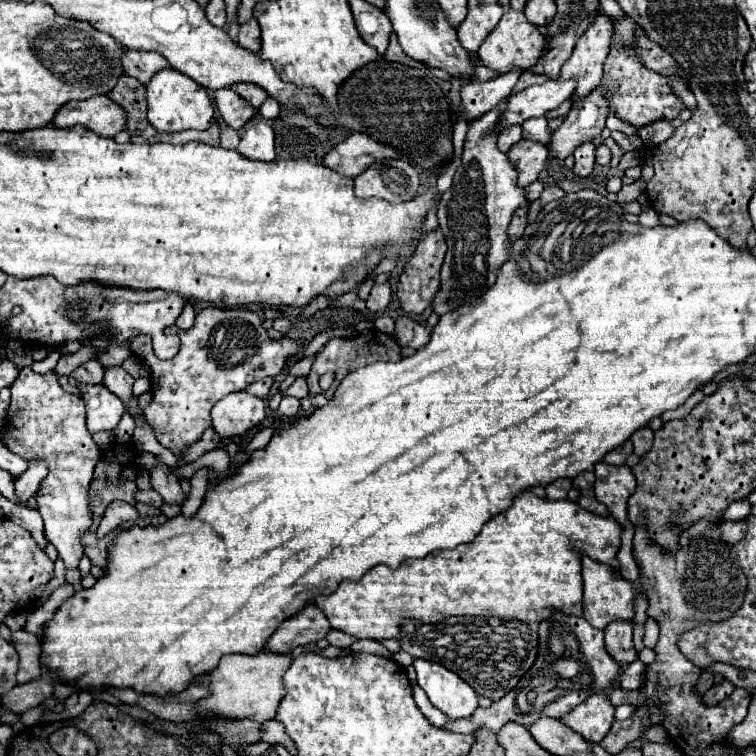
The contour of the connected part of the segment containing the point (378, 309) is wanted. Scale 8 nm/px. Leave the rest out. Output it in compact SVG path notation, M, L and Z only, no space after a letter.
M375 283L369 297L367 297L367 301L365 301L365 305L371 313L383 313L387 309L389 301L391 301L389 283Z

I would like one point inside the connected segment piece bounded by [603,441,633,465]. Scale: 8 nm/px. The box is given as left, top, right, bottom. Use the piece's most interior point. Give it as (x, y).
(616, 457)

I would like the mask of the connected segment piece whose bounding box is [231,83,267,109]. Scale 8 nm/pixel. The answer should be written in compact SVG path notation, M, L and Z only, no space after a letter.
M235 83L231 89L235 93L239 93L245 101L249 101L255 109L259 109L261 103L267 99L267 93L261 87L257 87L255 83Z

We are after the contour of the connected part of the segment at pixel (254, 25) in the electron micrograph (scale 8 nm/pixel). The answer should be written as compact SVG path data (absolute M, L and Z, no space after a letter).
M251 19L239 27L239 45L251 53L261 51L261 31L257 19Z

